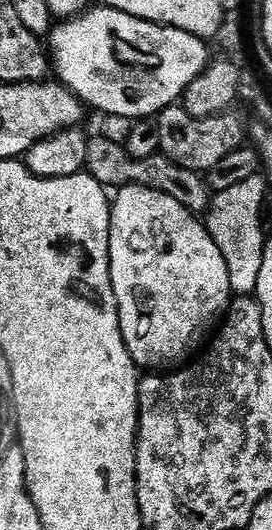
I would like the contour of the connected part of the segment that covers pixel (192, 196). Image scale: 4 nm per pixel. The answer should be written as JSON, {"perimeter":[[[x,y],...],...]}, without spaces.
{"perimeter":[[[92,136],[87,142],[85,161],[87,174],[105,187],[140,185],[146,189],[156,189],[169,195],[169,199],[177,199],[177,203],[181,203],[190,213],[196,215],[206,214],[211,208],[213,193],[208,188],[204,174],[181,167],[173,159],[164,157],[162,152],[153,154],[149,159],[133,159],[133,155],[127,153],[126,144],[119,142],[118,145],[111,137]]]}

